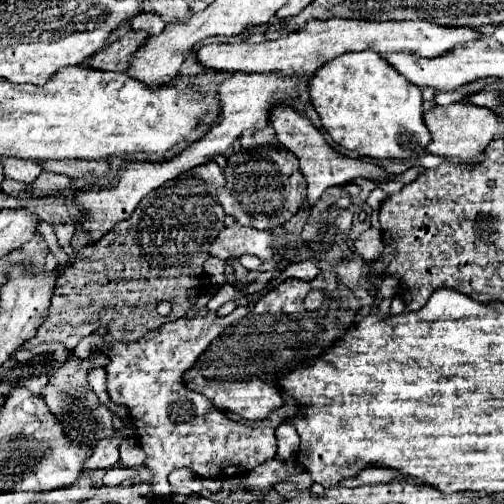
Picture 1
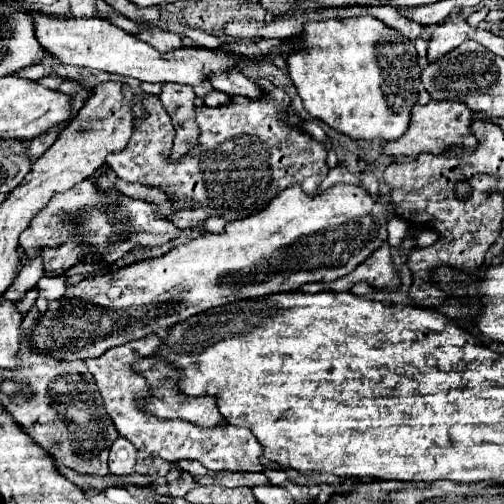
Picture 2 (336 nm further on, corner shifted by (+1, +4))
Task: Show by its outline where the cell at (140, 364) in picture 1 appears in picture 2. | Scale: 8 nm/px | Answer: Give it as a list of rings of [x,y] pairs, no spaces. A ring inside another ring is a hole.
[[[148,335],[138,341],[130,341],[118,347],[108,349],[104,355],[96,359],[86,359],[88,371],[94,375],[98,389],[102,393],[106,411],[110,413],[118,433],[122,437],[128,437],[138,451],[162,457],[164,461],[178,461],[178,459],[196,459],[210,471],[264,471],[262,455],[264,447],[258,443],[254,433],[246,427],[234,427],[228,423],[202,429],[194,423],[186,423],[180,419],[158,419],[152,413],[146,413],[138,407],[138,401],[150,399],[150,387],[146,379],[132,369],[132,363],[154,357],[158,349],[162,347],[164,337],[162,335]]]

